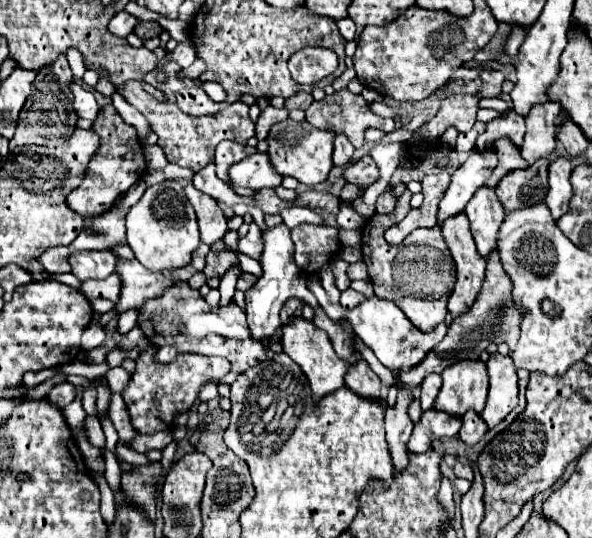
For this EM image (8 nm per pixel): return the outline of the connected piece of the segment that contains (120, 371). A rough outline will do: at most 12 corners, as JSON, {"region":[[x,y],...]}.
{"region":[[122,366],[110,368],[106,380],[110,390],[120,394],[130,380]]}

